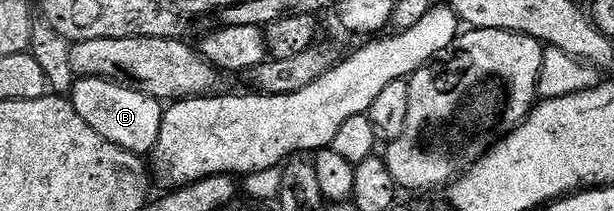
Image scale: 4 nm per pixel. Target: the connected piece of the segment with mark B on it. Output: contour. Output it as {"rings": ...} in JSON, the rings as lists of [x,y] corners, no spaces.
{"rings":[[[97,76],[77,79],[70,93],[72,109],[87,124],[115,148],[133,154],[151,153],[158,142],[158,130],[162,126],[164,108],[161,103],[134,90],[115,84],[113,80],[103,80]]]}

